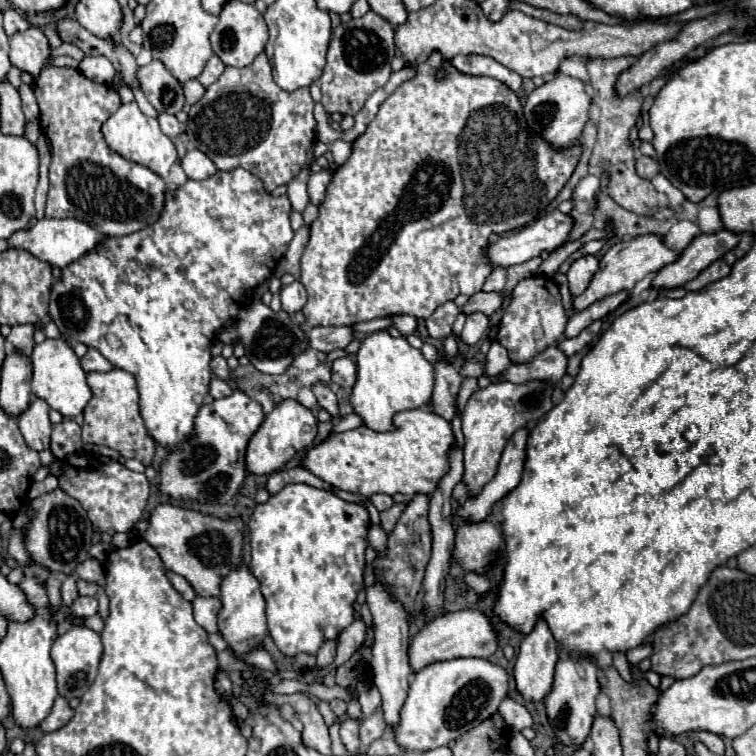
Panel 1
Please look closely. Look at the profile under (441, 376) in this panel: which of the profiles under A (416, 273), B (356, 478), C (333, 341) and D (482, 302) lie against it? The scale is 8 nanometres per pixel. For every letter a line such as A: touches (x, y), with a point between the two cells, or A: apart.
A: apart
B: touches (441, 417)
C: apart
D: apart

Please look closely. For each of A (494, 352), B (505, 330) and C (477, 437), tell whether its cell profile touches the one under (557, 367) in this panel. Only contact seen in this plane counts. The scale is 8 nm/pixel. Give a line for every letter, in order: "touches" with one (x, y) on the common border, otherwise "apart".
A: touches (505, 369)
B: touches (534, 356)
C: touches (527, 381)

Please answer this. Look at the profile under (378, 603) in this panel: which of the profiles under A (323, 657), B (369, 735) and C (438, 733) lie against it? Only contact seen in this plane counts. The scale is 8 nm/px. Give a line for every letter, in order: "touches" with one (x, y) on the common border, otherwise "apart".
A: apart
B: touches (383, 719)
C: touches (403, 703)

